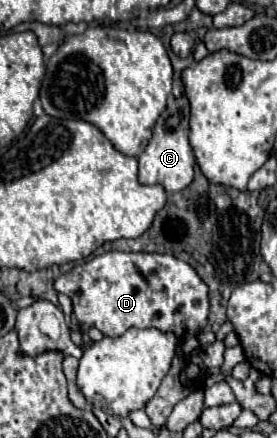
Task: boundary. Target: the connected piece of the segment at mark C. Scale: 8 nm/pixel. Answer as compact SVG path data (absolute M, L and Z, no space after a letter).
M181 94L179 98L175 98L175 108L165 108L163 114L157 118L157 124L153 128L153 138L139 156L141 184L161 184L167 192L179 192L191 184L195 156L189 144L189 116L191 116L189 98Z

